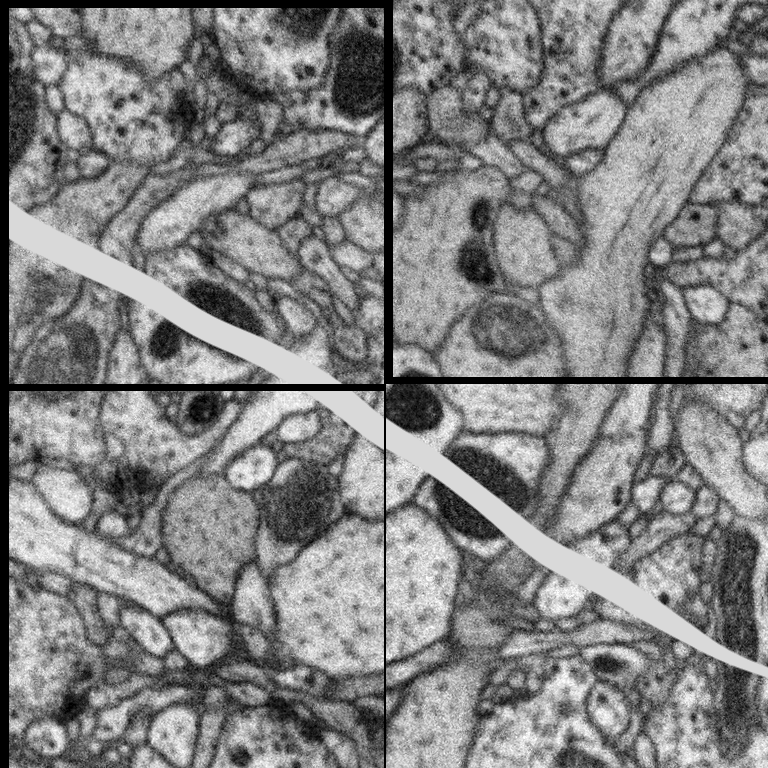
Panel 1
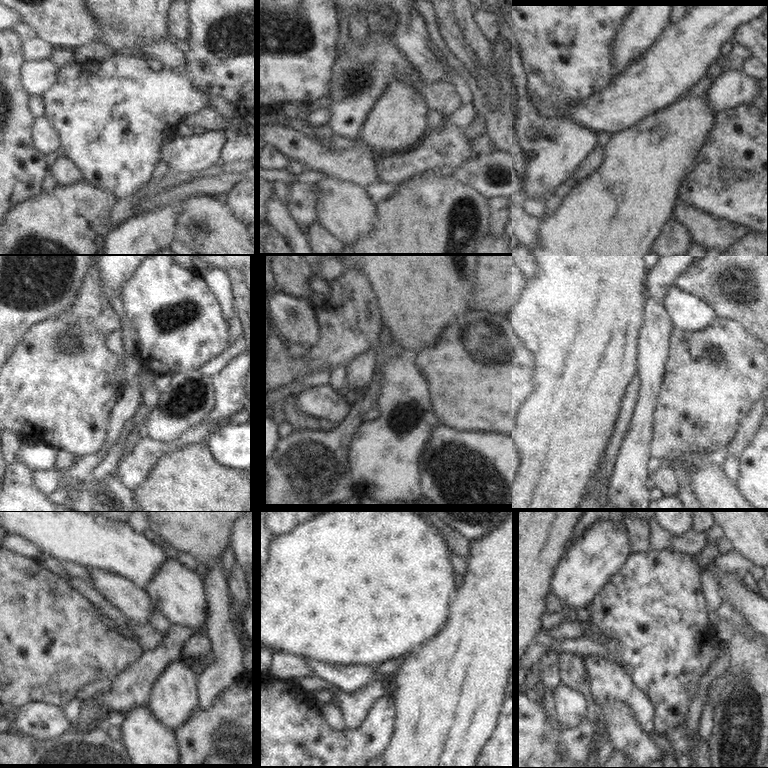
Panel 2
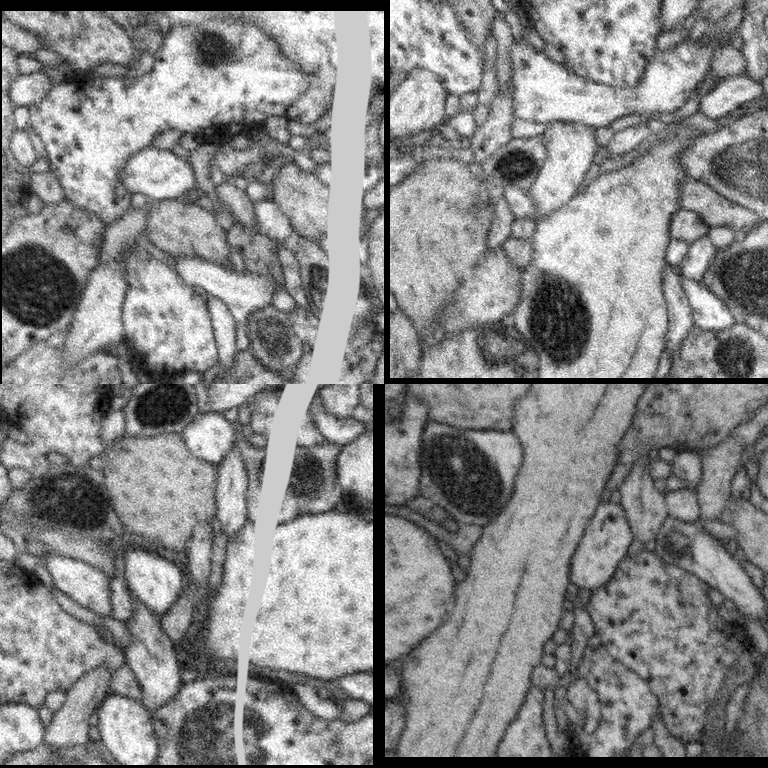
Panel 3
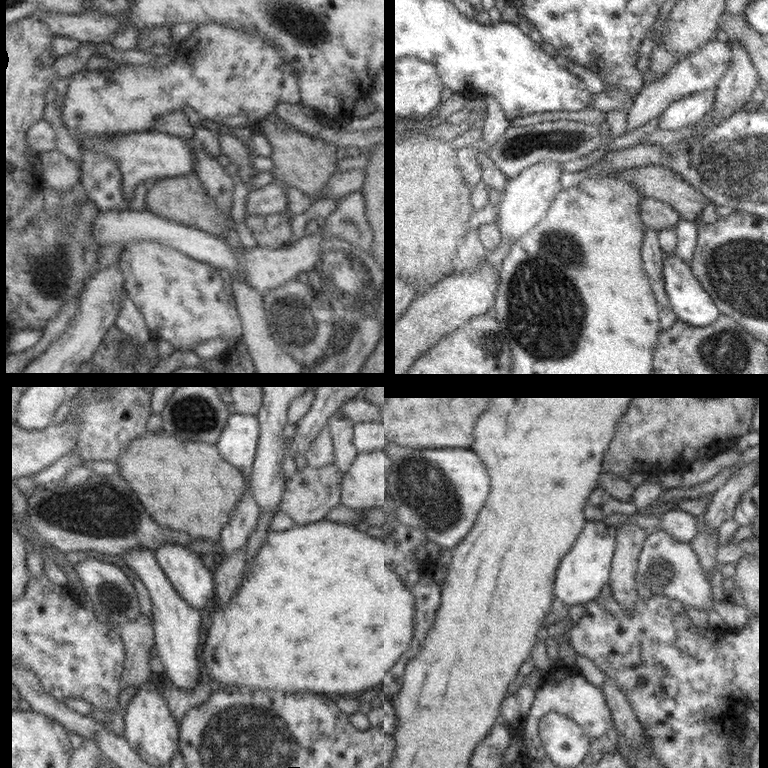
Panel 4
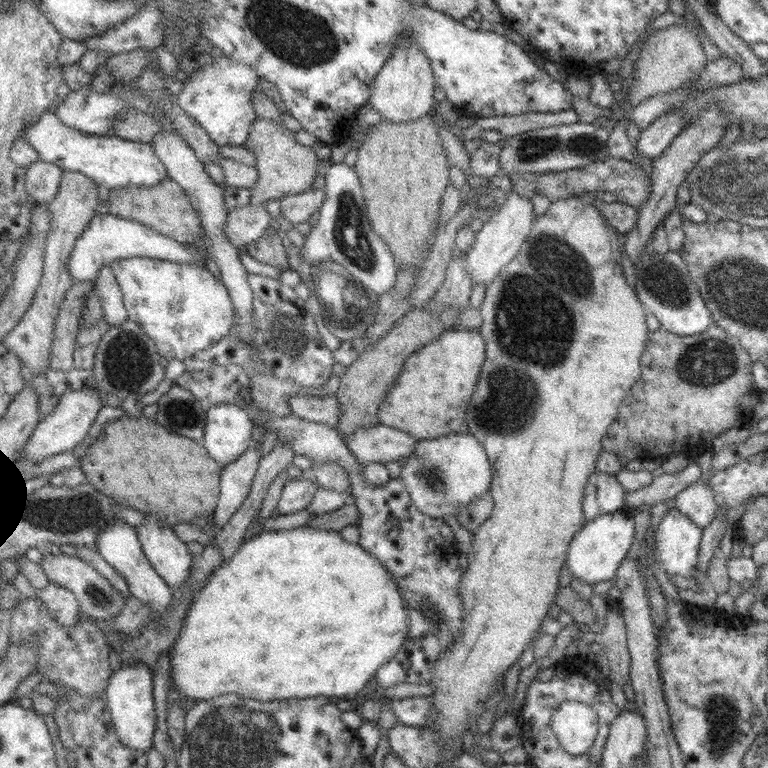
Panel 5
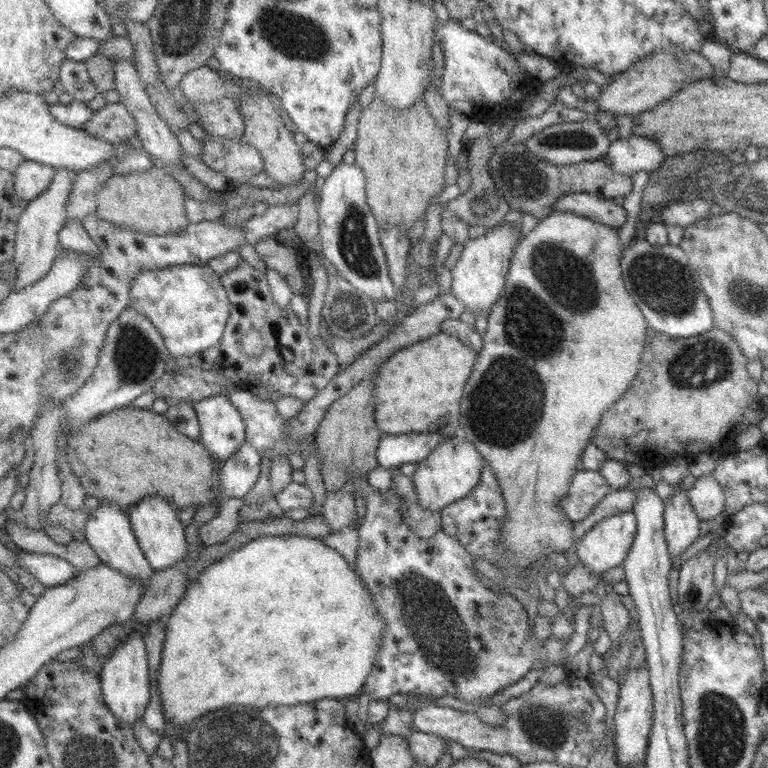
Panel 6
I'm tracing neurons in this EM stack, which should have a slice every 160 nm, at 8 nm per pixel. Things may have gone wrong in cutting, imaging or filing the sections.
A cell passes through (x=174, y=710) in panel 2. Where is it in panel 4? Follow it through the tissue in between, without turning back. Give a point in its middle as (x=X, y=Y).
(x=178, y=625)

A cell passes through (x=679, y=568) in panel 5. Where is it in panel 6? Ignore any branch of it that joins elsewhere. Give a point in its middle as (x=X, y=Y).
(x=681, y=527)

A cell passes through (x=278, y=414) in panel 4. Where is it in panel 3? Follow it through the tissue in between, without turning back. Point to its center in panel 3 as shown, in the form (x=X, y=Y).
(x=233, y=480)

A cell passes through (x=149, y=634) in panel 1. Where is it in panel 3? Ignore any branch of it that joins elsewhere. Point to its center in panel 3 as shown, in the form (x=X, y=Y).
(x=91, y=587)

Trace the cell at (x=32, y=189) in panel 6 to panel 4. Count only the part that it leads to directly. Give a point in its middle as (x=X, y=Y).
(x=62, y=173)

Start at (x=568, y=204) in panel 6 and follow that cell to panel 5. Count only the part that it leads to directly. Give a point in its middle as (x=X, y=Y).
(x=622, y=217)

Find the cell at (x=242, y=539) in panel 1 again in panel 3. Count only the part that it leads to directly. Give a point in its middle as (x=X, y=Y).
(x=161, y=491)

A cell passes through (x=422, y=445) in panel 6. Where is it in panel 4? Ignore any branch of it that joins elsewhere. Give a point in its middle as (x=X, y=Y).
(x=369, y=437)

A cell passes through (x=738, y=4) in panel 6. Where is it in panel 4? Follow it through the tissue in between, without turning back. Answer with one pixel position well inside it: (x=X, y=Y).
(x=765, y=15)

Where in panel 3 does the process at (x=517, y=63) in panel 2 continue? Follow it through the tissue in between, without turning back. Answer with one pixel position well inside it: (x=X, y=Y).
(x=570, y=146)

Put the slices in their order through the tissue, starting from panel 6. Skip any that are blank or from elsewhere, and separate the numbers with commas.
6, 5, 4, 3, 2, 1

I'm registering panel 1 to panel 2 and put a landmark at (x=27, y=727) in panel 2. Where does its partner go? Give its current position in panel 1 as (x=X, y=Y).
(x=31, y=752)

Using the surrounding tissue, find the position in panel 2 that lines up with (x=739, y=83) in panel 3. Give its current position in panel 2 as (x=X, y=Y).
(x=718, y=94)

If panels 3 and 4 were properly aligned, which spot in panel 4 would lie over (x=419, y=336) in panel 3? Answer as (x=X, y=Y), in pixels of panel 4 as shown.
(x=409, y=330)

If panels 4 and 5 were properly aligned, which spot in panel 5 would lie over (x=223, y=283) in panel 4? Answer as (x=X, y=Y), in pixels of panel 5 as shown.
(x=217, y=294)

